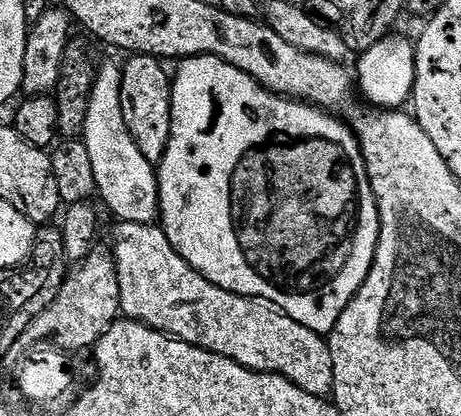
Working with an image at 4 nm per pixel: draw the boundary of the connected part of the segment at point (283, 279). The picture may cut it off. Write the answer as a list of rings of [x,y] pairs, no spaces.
[[[196,54],[193,58],[186,58],[180,63],[181,66],[172,75],[173,83],[173,103],[171,104],[171,140],[167,144],[167,152],[160,160],[159,169],[157,170],[157,187],[159,188],[159,196],[161,197],[161,209],[159,211],[159,225],[165,231],[167,240],[171,240],[171,244],[175,248],[175,252],[179,252],[179,256],[183,256],[183,260],[187,260],[187,264],[191,264],[191,268],[195,268],[195,272],[199,272],[207,280],[211,280],[211,284],[215,284],[219,288],[223,288],[232,294],[239,296],[247,296],[248,298],[262,298],[268,302],[273,302],[287,316],[291,316],[291,320],[299,320],[299,324],[303,324],[303,328],[311,328],[311,332],[327,336],[334,328],[339,320],[339,316],[343,316],[343,308],[347,308],[347,304],[351,304],[351,300],[359,292],[359,288],[367,280],[369,269],[373,263],[373,257],[377,251],[377,241],[379,240],[379,232],[381,231],[381,221],[379,220],[379,208],[377,201],[373,195],[373,189],[369,183],[367,176],[367,168],[363,160],[363,152],[361,146],[357,142],[357,136],[352,129],[340,117],[334,116],[330,111],[323,110],[319,106],[310,106],[308,102],[299,102],[292,98],[286,98],[280,94],[273,94],[265,86],[260,86],[251,76],[247,76],[247,72],[243,72],[239,68],[235,68],[231,64],[227,64],[222,58],[216,58],[210,54]]]

